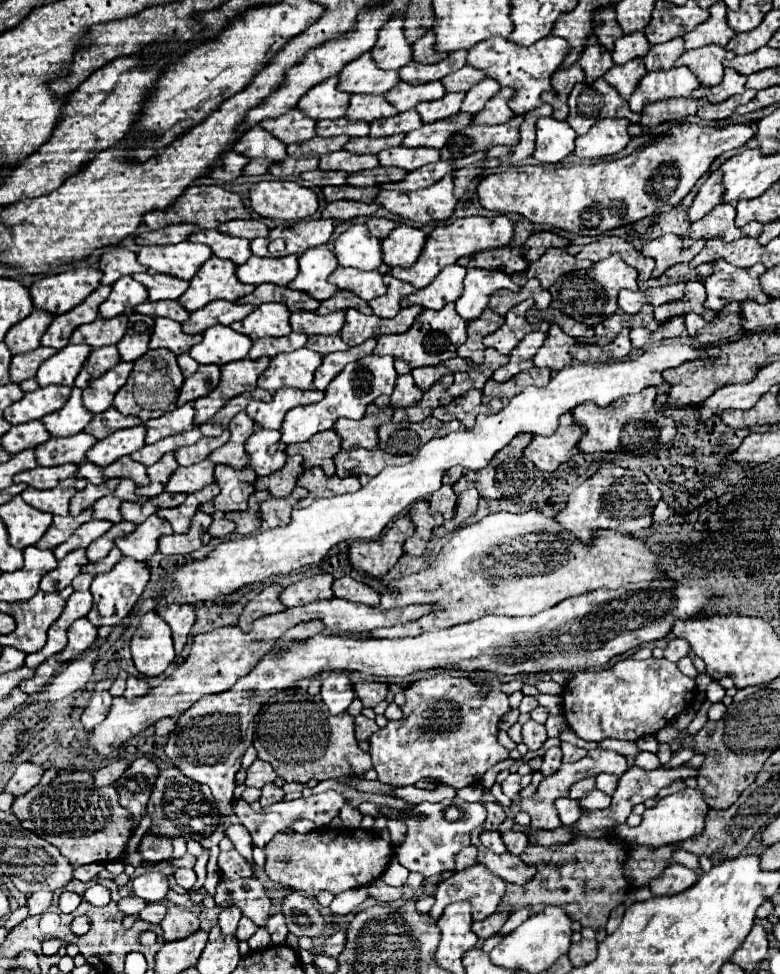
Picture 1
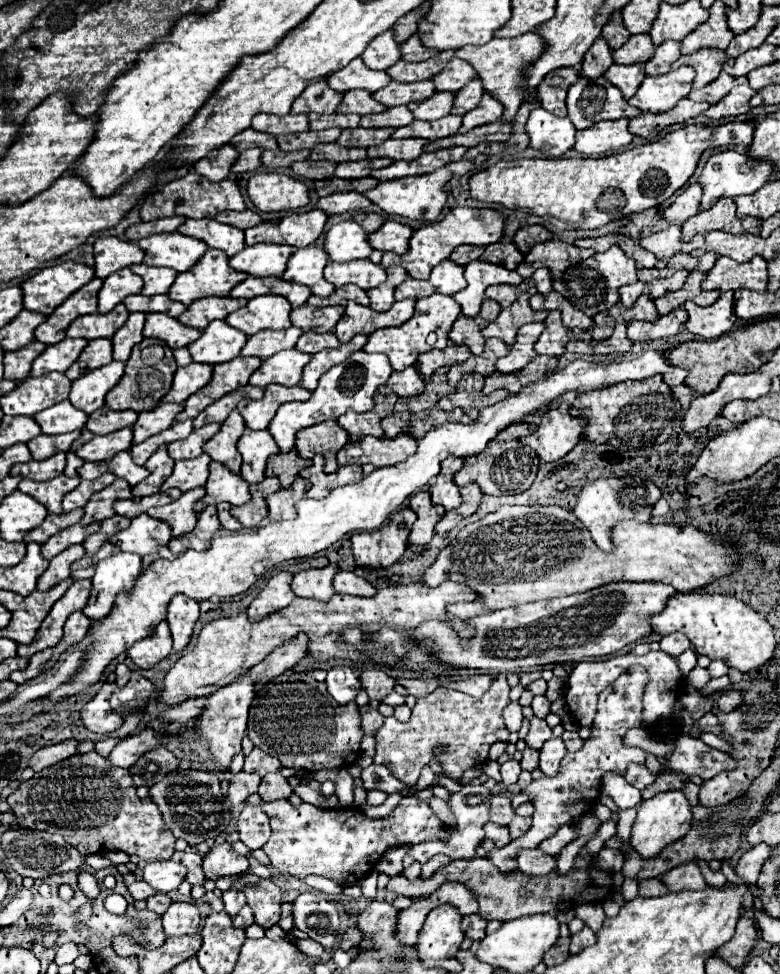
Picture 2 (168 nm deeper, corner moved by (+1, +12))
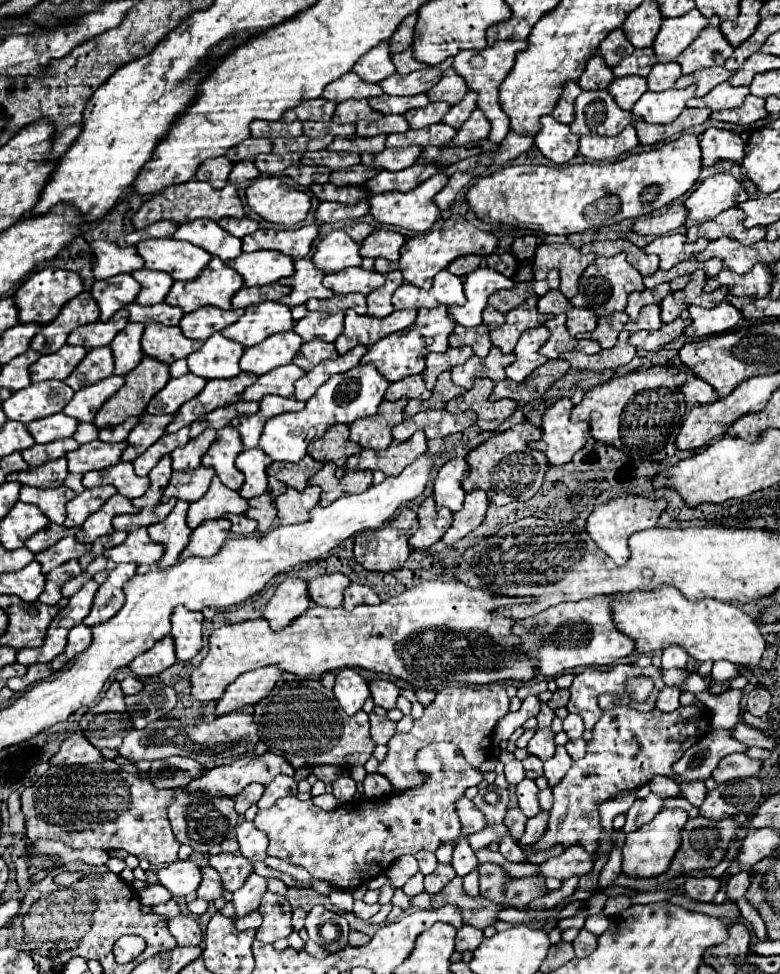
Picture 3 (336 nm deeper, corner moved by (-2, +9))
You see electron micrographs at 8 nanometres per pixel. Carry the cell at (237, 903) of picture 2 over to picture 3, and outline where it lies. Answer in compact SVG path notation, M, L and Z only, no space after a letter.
M257 873L249 875L245 885L233 893L233 905L235 905L237 917L245 917L251 911L259 909L259 903L265 891L267 891L267 879L259 877Z

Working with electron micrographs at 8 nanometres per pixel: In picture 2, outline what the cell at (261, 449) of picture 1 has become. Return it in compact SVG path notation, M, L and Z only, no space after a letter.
M250 428L244 430L242 438L238 440L238 452L242 454L242 478L248 484L258 484L264 480L266 462L272 454L278 454L280 448L272 440L272 434L268 430L252 432Z

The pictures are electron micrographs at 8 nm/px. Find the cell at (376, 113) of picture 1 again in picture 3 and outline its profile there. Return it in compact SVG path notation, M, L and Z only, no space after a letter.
M349 99L349 101L339 103L333 115L333 123L357 123L361 119L377 121L381 119L381 113L373 111L367 99Z

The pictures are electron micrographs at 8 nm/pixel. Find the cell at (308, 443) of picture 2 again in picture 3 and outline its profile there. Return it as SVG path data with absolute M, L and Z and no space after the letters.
M333 425L323 439L309 445L307 453L321 463L333 461L337 465L337 477L343 477L347 467L347 457L357 455L361 447L349 439L349 425Z

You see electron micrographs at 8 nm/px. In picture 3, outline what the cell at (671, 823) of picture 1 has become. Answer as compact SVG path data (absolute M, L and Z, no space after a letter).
M663 809L651 823L643 825L633 833L627 833L627 839L623 845L623 873L629 877L643 877L643 879L665 873L675 851L679 849L681 829L687 823L687 819L689 819L687 813L681 809Z

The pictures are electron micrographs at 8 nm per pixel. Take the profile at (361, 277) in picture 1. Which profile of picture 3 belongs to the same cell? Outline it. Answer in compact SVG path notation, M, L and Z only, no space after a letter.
M349 267L339 273L325 275L323 285L335 293L361 293L369 295L371 291L379 289L385 283L385 275L377 271L365 271L363 267Z

